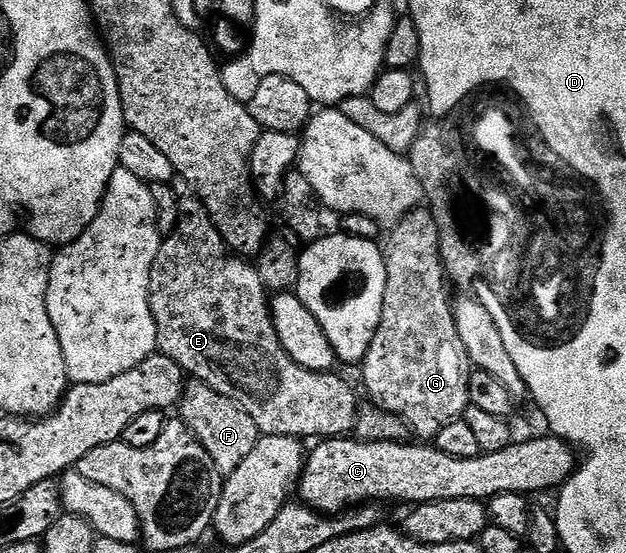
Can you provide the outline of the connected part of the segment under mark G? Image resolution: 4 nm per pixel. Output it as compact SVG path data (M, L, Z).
M418 207L411 213L405 215L390 230L391 238L388 239L387 245L383 249L383 258L385 259L385 303L381 311L381 323L373 335L373 343L369 343L369 351L363 357L361 368L363 368L363 385L367 388L370 404L381 407L401 419L405 419L408 430L415 433L419 439L433 439L449 423L460 420L463 412L467 410L471 400L469 399L469 379L473 372L473 366L469 355L465 351L465 343L461 343L461 335L457 331L455 322L455 311L453 308L453 297L447 294L449 282L443 271L443 260L439 254L439 236L437 235L437 223L435 217L431 214L430 208Z

